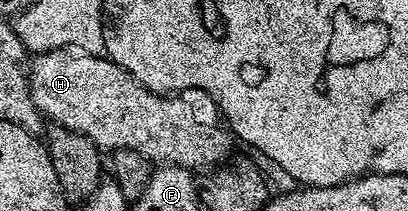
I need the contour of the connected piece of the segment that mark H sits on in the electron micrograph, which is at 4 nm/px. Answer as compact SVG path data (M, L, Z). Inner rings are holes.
M74 49L37 53L31 58L27 74L32 102L41 114L45 118L50 117L48 119L51 122L70 130L71 133L86 135L101 151L133 149L153 163L181 165L183 169L193 171L199 171L203 165L215 166L221 160L221 146L214 143L205 130L200 129L200 123L191 118L188 111L180 108L174 98L148 92L122 67L108 60L107 56L82 53Z

